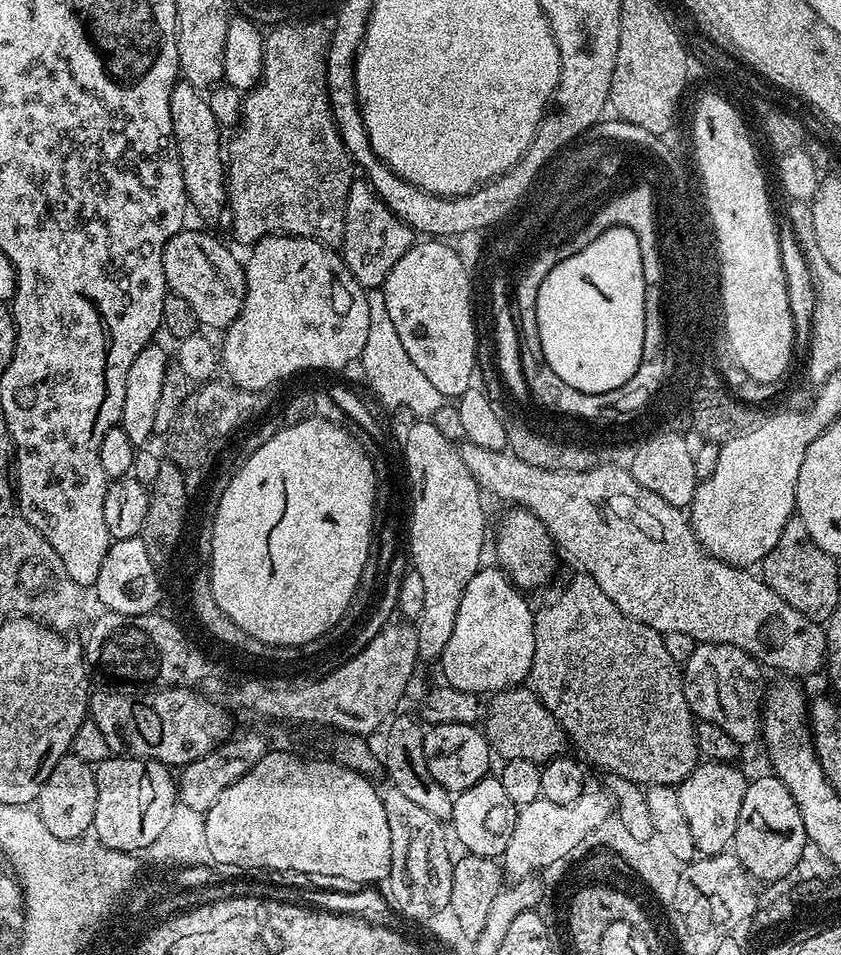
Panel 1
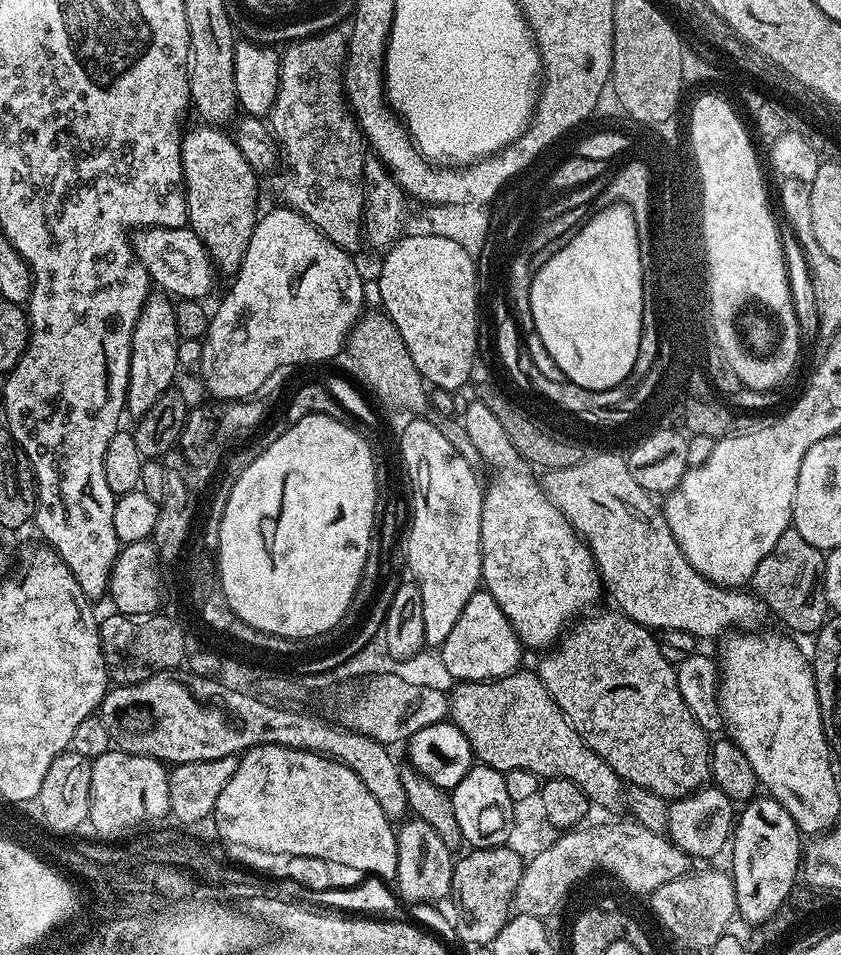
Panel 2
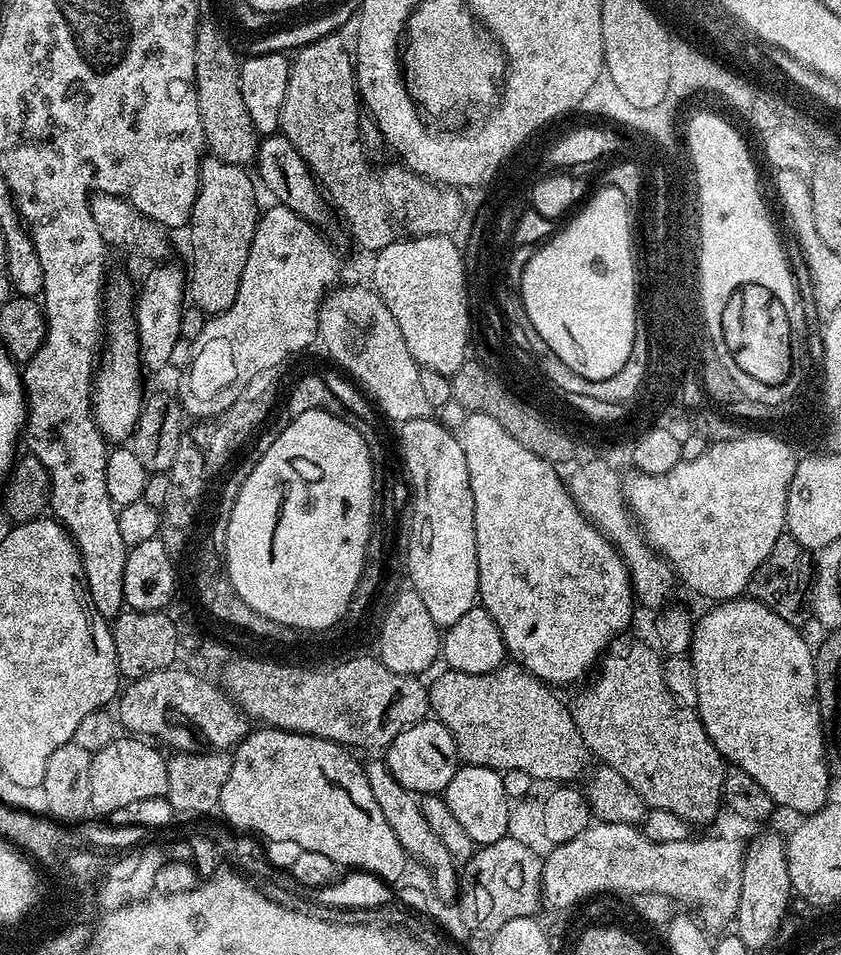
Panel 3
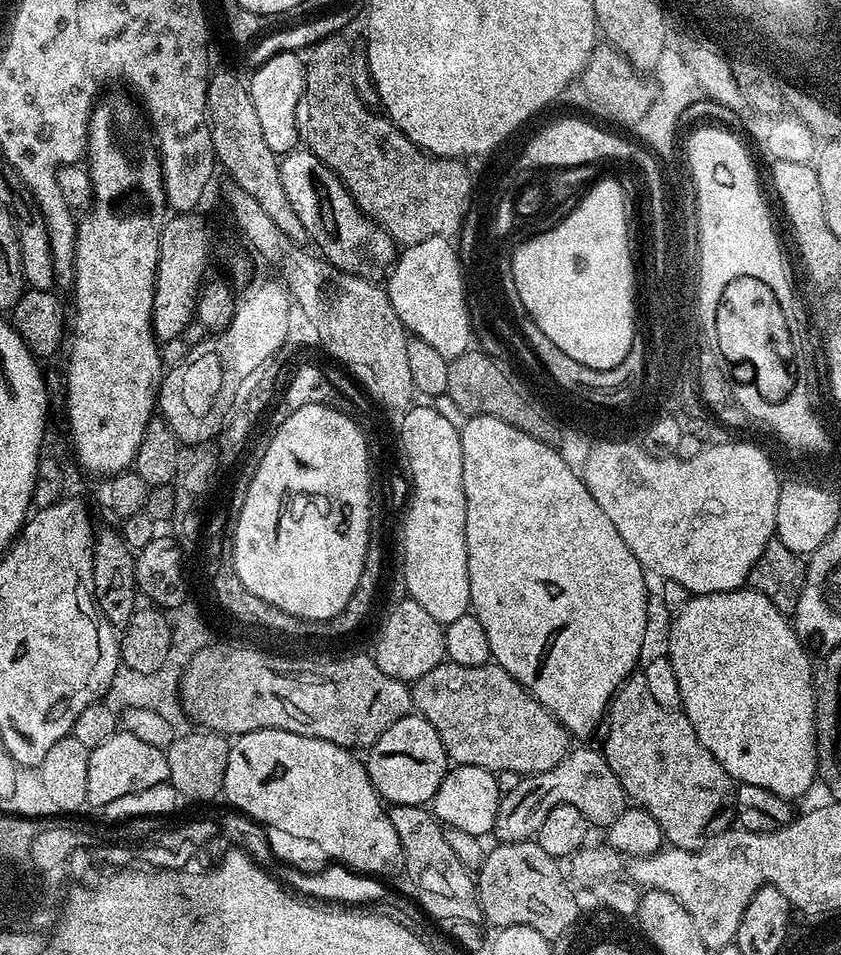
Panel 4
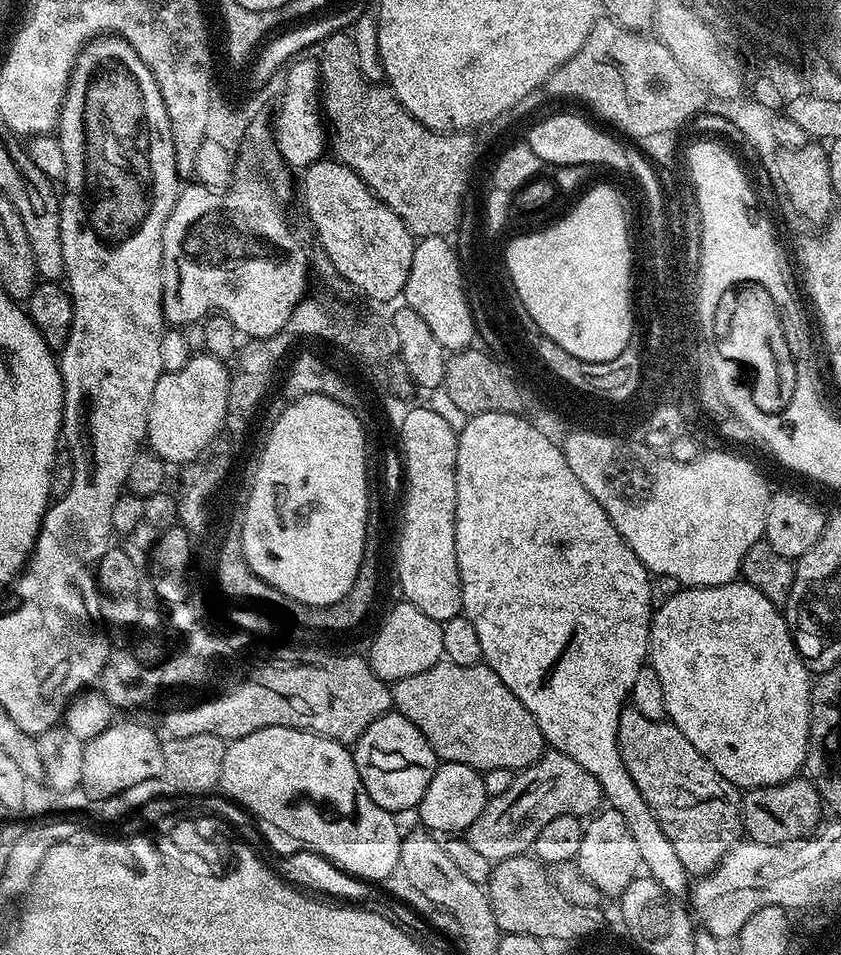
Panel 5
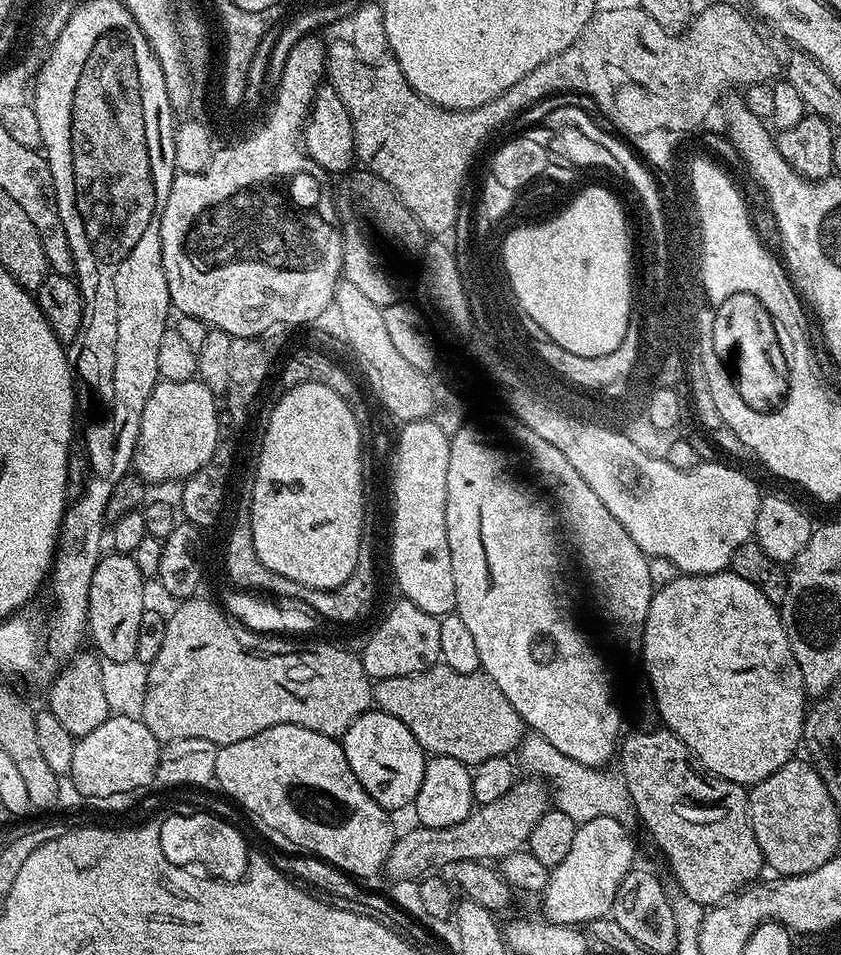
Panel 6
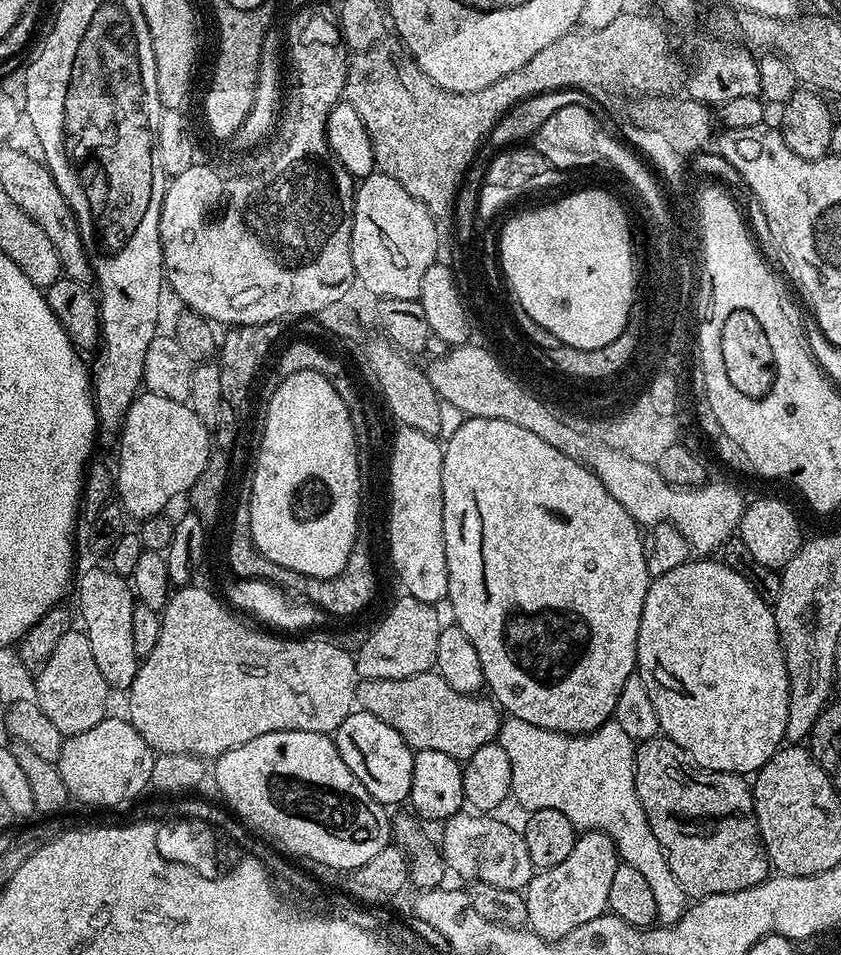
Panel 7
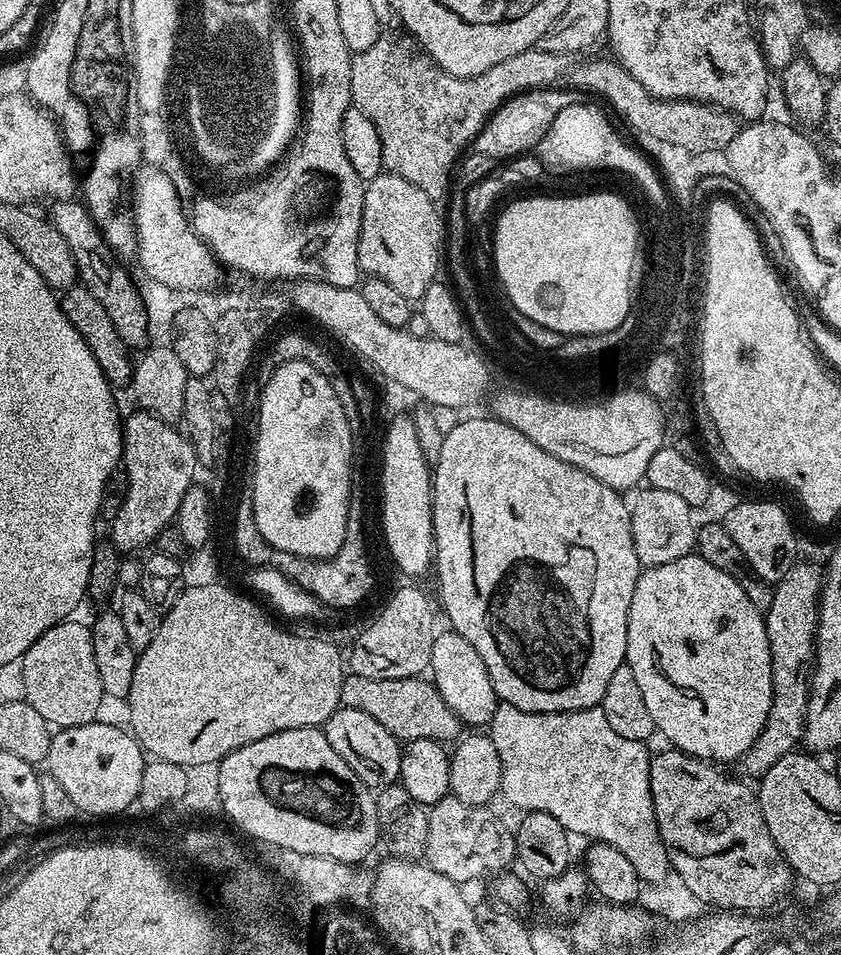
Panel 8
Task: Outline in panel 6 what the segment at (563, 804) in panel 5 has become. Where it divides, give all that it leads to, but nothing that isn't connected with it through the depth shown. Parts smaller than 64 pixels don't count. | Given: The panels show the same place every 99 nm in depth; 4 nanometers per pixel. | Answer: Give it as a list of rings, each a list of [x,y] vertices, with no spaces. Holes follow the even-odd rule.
[[[520,778],[502,798],[489,804],[473,807],[465,820],[445,828],[421,828],[413,826],[392,841],[388,855],[386,872],[396,876],[397,881],[417,880],[429,870],[447,869],[459,860],[483,860],[500,862],[505,857],[514,855],[527,845],[530,830],[550,808],[550,788],[539,778]],[[497,860],[497,861],[496,861]],[[430,868],[430,869],[427,869]]]

